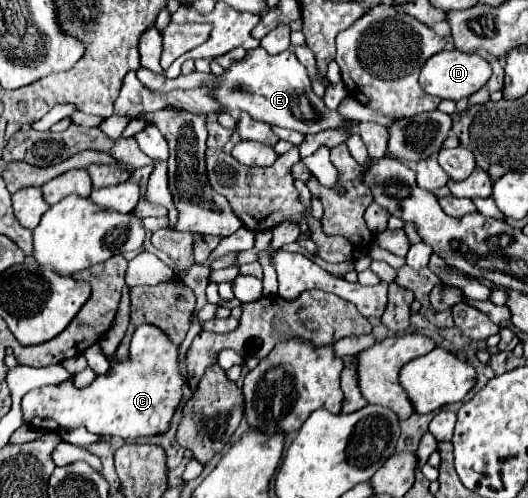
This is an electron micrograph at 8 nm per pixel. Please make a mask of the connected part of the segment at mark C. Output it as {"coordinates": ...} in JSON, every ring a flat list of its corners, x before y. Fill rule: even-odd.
{"coordinates":[[139,325,131,339,127,359,117,361,107,375,97,377,89,387,75,389,73,381,47,385,23,395,21,409,27,425,45,431,65,431,67,427,85,425,87,431,101,437,137,439,161,435,183,399,187,377,181,367,179,345,175,345,159,327]]}

